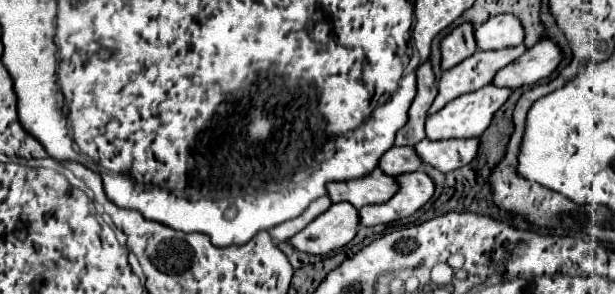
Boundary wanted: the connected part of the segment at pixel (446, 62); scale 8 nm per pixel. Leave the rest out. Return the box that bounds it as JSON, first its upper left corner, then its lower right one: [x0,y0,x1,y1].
[441,23,477,69]

